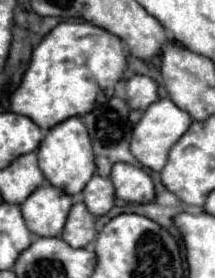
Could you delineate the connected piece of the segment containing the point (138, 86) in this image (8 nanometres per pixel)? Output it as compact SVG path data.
M134 75L126 83L126 101L132 109L144 111L148 105L158 101L156 81L146 75Z

